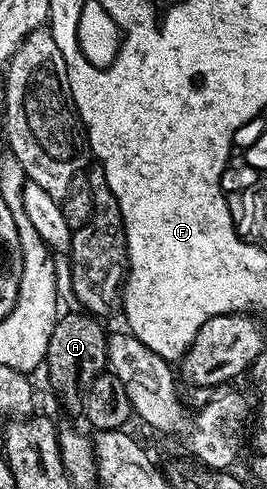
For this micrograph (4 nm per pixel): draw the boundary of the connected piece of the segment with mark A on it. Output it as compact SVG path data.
M86 311L64 312L56 320L53 335L49 339L45 370L59 401L71 413L83 412L86 389L108 368L107 338L108 330L103 330L98 320Z

